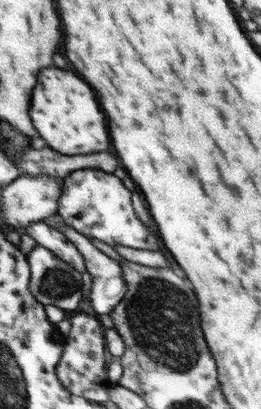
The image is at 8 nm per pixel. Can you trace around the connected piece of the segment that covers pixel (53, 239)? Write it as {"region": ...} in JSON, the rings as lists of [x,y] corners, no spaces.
{"region":[[[39,221],[31,223],[23,232],[35,239],[37,245],[42,245],[45,249],[53,252],[55,257],[67,262],[79,271],[79,274],[86,271],[83,255],[81,255],[75,243],[68,240],[59,230]]]}

